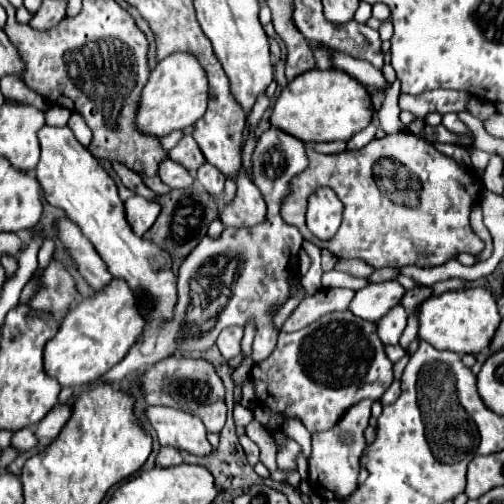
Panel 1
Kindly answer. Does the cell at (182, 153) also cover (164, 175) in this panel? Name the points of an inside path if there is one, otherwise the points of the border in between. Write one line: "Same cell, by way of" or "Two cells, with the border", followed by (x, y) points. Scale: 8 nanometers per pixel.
Two cells, with the border (168, 158), (171, 158), (173, 161), (179, 163), (179, 165), (185, 167), (187, 171), (190, 171), (190, 174), (195, 175)

